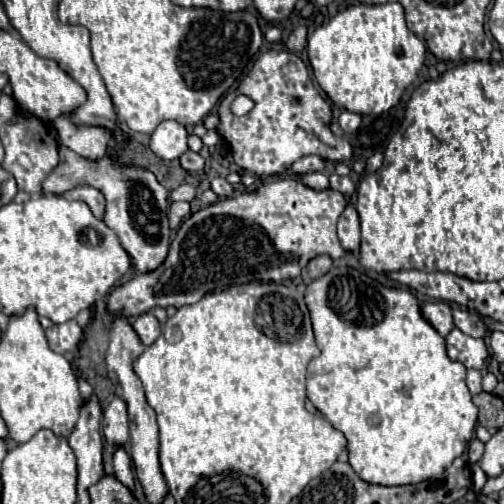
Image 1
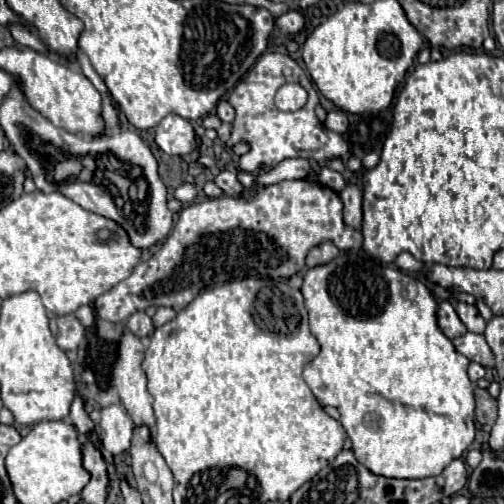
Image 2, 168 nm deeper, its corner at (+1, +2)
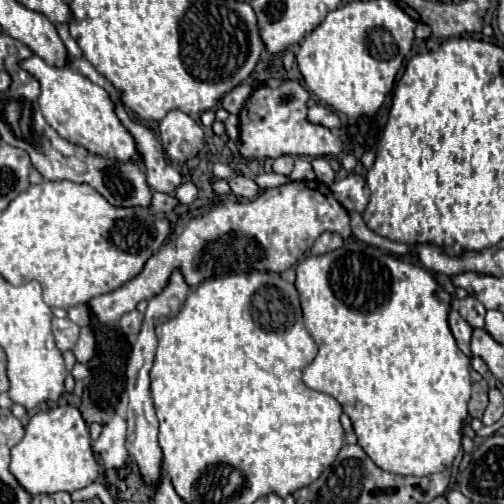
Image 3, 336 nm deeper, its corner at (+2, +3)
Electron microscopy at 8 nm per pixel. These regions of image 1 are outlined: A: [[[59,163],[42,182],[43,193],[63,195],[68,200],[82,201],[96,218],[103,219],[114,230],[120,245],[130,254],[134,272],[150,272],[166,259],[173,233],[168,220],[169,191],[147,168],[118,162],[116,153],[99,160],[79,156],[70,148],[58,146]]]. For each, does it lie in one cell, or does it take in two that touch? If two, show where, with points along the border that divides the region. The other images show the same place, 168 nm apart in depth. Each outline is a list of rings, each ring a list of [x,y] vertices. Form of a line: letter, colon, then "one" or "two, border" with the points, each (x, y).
A: two, border (62, 194), (79, 185), (94, 187), (103, 195), (103, 218)

